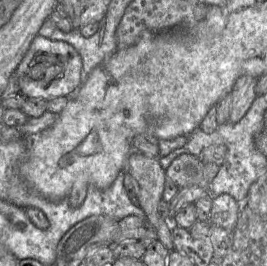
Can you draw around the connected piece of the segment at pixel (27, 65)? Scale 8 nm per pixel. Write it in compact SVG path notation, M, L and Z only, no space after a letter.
M37 34L32 40L16 70L20 93L26 98L50 100L58 96L71 96L85 79L82 58L67 42L53 40Z

